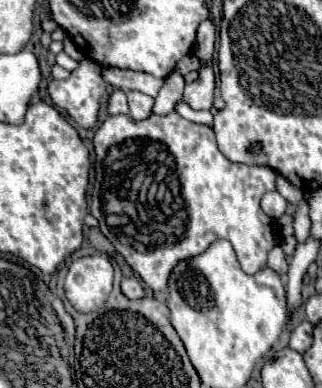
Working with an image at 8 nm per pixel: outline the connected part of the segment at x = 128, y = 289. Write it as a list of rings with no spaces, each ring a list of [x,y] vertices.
[[[123,277],[123,281],[121,281],[121,293],[127,299],[143,299],[145,297],[145,291],[143,291],[141,283],[135,277]]]

